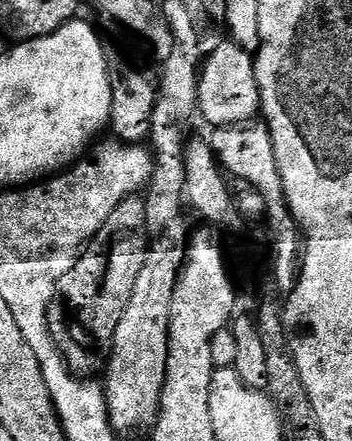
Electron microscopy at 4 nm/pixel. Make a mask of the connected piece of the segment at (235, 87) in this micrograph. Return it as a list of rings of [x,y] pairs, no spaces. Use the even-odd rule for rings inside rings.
[[[232,41],[221,43],[209,56],[204,56],[197,76],[197,111],[213,129],[228,129],[248,124],[258,118],[261,94],[253,68],[254,56],[244,46]]]

